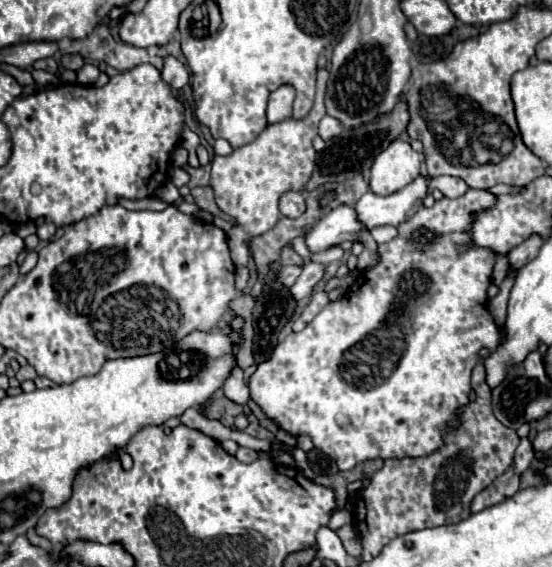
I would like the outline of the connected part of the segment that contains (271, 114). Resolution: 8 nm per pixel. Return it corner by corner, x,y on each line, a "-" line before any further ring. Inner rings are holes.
280,86
270,94
268,108
266,108
266,120
268,124
272,122
282,122
284,118
292,116
292,102
294,102
294,88
290,86

